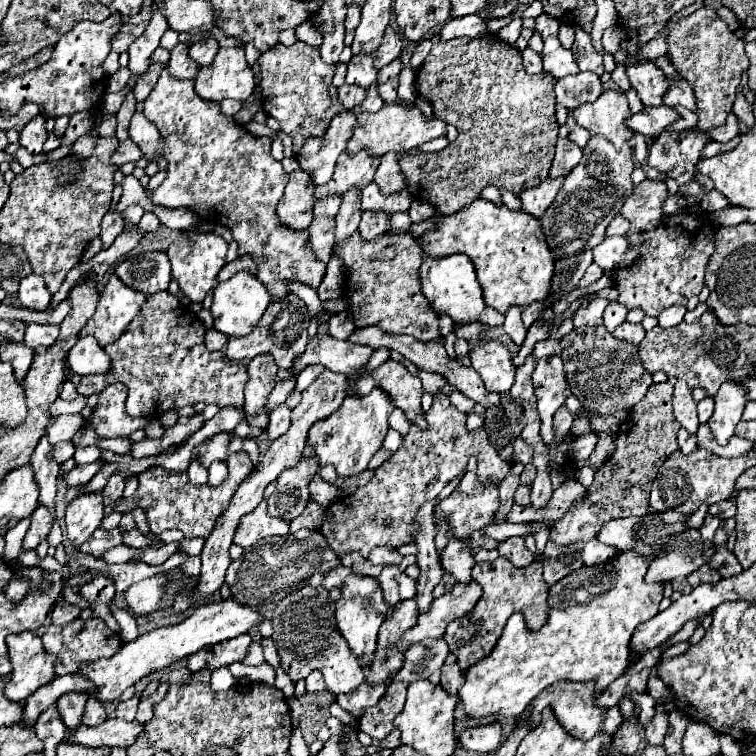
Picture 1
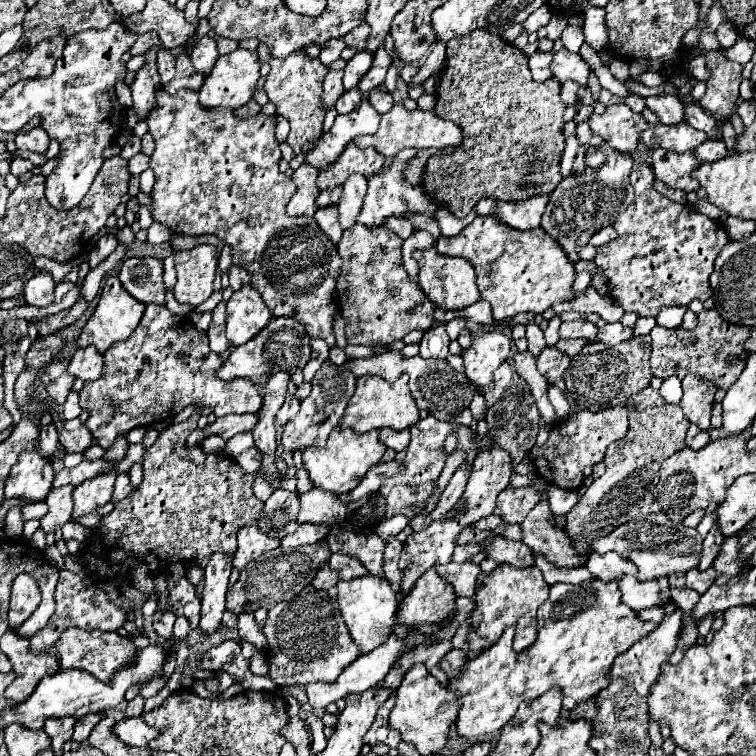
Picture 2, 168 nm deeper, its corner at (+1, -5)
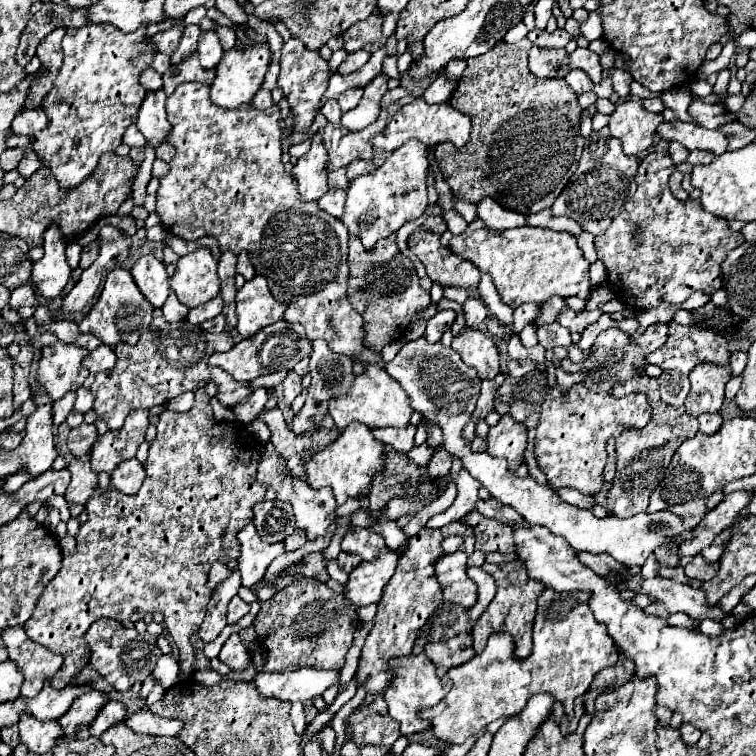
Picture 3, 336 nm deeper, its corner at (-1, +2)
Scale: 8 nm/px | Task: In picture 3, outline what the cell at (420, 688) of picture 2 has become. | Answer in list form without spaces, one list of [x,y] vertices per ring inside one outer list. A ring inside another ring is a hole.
[[[408,654],[402,658],[394,658],[390,666],[394,666],[394,682],[390,682],[384,694],[384,700],[388,704],[388,714],[396,722],[400,722],[404,736],[420,732],[418,714],[430,706],[436,706],[450,692],[450,686],[442,684],[442,680],[436,676],[436,666],[426,658],[426,654],[418,654],[418,656]]]

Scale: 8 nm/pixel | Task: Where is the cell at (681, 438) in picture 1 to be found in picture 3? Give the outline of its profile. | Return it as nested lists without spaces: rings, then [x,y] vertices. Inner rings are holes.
[[[702,414],[702,416],[698,416],[698,422],[700,422],[702,434],[714,434],[722,426],[724,420],[720,414]]]

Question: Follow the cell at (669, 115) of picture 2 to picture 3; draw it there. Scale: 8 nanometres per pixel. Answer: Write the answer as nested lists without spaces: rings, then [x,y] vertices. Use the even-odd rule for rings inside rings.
[[[694,98],[688,106],[688,114],[704,128],[718,128],[724,122],[730,122],[730,118],[722,116],[722,106],[720,104],[704,104],[702,100]]]

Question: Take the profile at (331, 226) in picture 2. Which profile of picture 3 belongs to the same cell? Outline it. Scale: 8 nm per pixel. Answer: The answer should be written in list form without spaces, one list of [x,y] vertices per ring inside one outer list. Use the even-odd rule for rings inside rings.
[[[332,188],[332,190],[328,190],[328,192],[318,200],[318,206],[320,206],[324,212],[332,214],[334,218],[342,218],[342,214],[344,214],[344,202],[346,202],[346,192],[340,190],[340,188]]]

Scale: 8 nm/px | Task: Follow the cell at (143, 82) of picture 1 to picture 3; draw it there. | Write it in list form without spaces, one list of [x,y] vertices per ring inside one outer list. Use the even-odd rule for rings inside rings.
[[[186,26],[184,28],[182,38],[180,38],[180,44],[178,44],[178,50],[170,56],[172,64],[180,64],[184,58],[188,58],[196,50],[196,42],[198,42],[198,36],[200,34],[202,34],[200,26]]]

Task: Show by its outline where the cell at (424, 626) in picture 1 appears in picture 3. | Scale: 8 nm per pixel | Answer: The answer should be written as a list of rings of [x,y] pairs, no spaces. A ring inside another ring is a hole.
[[[298,668],[294,672],[270,672],[270,696],[290,702],[306,702],[322,696],[330,686],[338,684],[340,670],[316,670],[316,668]]]

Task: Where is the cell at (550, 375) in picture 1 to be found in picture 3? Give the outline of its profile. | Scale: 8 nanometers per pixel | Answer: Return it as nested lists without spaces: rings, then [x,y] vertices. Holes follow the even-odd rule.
[[[554,322],[554,324],[544,324],[538,328],[538,344],[544,346],[546,350],[550,350],[554,346],[570,348],[572,340],[570,340],[570,332],[564,326],[560,326],[558,322]]]

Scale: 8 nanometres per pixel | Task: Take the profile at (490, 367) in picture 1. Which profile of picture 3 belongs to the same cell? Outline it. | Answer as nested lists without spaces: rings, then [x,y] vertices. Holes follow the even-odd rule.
[[[464,328],[458,336],[452,338],[452,350],[460,354],[464,364],[476,368],[478,378],[494,378],[500,370],[498,344],[494,338],[486,336],[480,330]]]

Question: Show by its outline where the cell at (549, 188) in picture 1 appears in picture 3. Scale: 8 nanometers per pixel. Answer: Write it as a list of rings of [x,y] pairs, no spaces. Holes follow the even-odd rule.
[[[482,198],[478,206],[478,218],[492,230],[508,230],[508,228],[520,228],[526,226],[528,216],[508,210],[502,204],[498,204],[494,198]]]

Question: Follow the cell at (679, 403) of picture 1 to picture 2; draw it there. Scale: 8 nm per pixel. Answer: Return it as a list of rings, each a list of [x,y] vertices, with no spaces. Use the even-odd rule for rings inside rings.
[[[686,375],[682,379],[684,397],[680,401],[680,407],[690,423],[700,425],[700,429],[710,429],[710,417],[714,407],[714,395],[716,387],[710,381],[704,381],[696,375]]]

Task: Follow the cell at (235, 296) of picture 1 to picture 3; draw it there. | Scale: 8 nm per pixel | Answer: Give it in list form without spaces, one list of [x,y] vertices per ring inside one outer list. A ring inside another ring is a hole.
[[[254,276],[236,294],[236,330],[242,334],[242,338],[250,338],[264,326],[282,320],[284,310],[286,306],[276,302],[270,294],[266,278]]]

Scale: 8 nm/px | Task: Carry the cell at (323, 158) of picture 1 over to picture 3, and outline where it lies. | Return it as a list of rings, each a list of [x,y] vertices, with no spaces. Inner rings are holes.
[[[380,74],[378,78],[374,78],[366,88],[364,88],[364,96],[360,100],[360,104],[348,112],[342,114],[342,120],[340,124],[346,128],[346,130],[362,130],[364,126],[372,124],[376,118],[378,118],[378,112],[380,112],[380,100],[386,92],[386,74]]]

